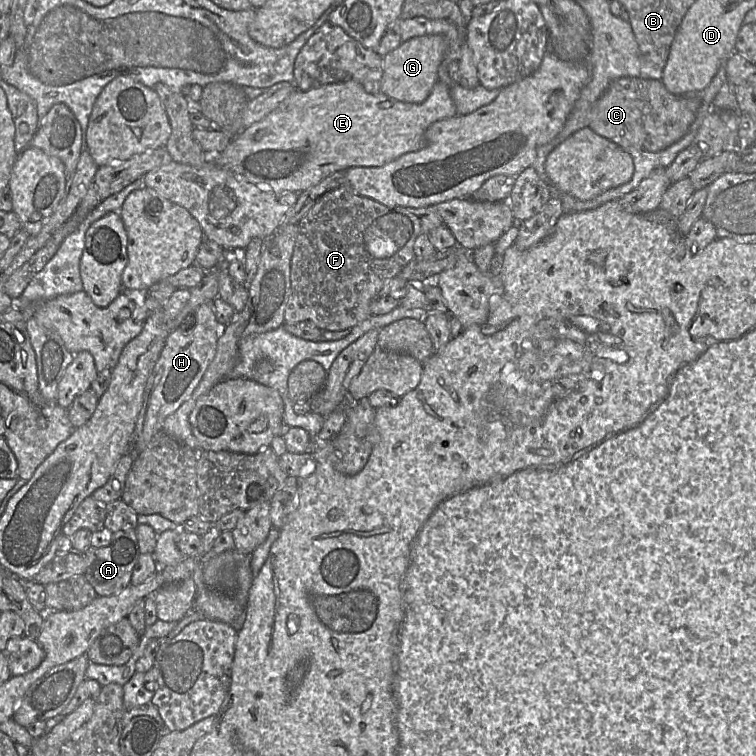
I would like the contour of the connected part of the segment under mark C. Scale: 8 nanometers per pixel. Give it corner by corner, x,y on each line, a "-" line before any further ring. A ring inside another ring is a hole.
621,77
609,85
592,108
588,127
620,147
658,152
686,134
699,106
697,98
672,94
660,80

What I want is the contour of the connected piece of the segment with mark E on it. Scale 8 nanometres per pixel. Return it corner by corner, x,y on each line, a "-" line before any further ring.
354,80
327,84
308,91
300,91
296,89
285,100
283,100
273,112
233,137
230,144
220,154
216,155
213,160
215,160
222,168
227,169
242,177
246,181
260,187
271,189
274,192
291,191
301,193
316,186
324,178
330,176
336,171
347,170
352,167
381,167
401,157
407,152
416,151
424,147
427,144
425,133
431,124
438,120
457,115
456,106
451,97
450,90
451,87
438,80
434,84
426,100
421,103
409,103
392,99
381,92
378,94
370,94
360,83

